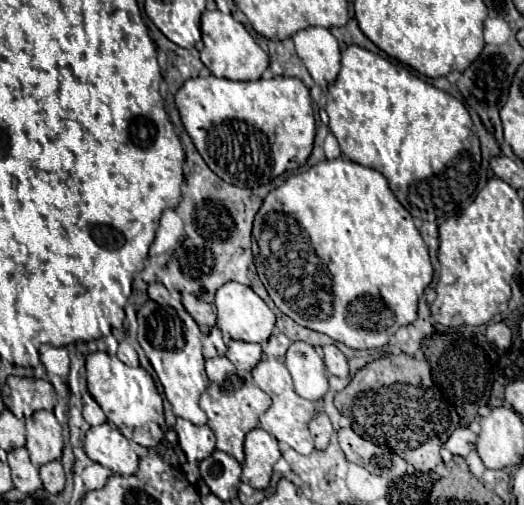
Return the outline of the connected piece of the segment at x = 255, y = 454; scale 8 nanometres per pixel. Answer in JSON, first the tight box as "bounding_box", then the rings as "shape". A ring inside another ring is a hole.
{"bounding_box":[242,429,280,489],"shape":[[[252,429],[244,441],[246,461],[242,463],[242,481],[252,489],[266,489],[270,485],[272,467],[280,459],[278,441],[264,429]]]}

